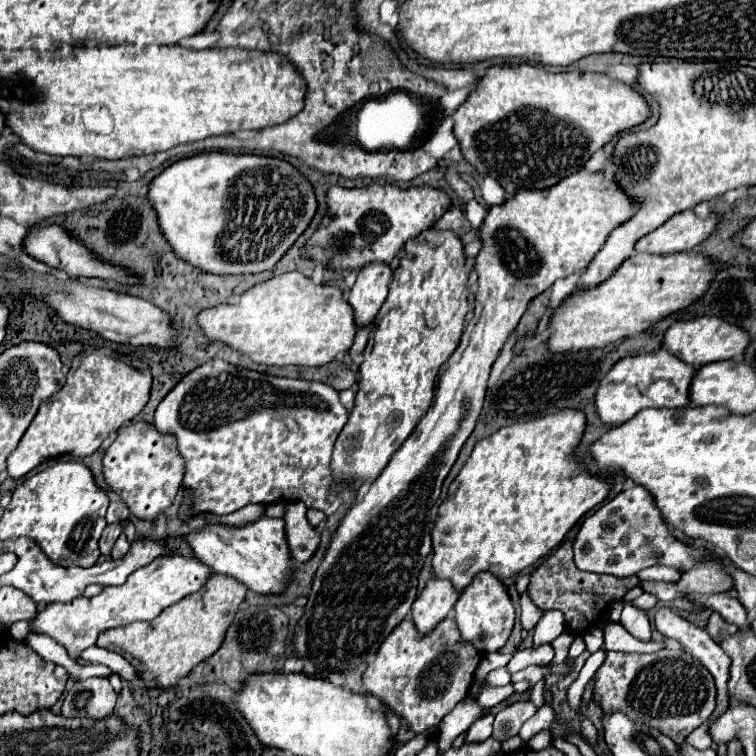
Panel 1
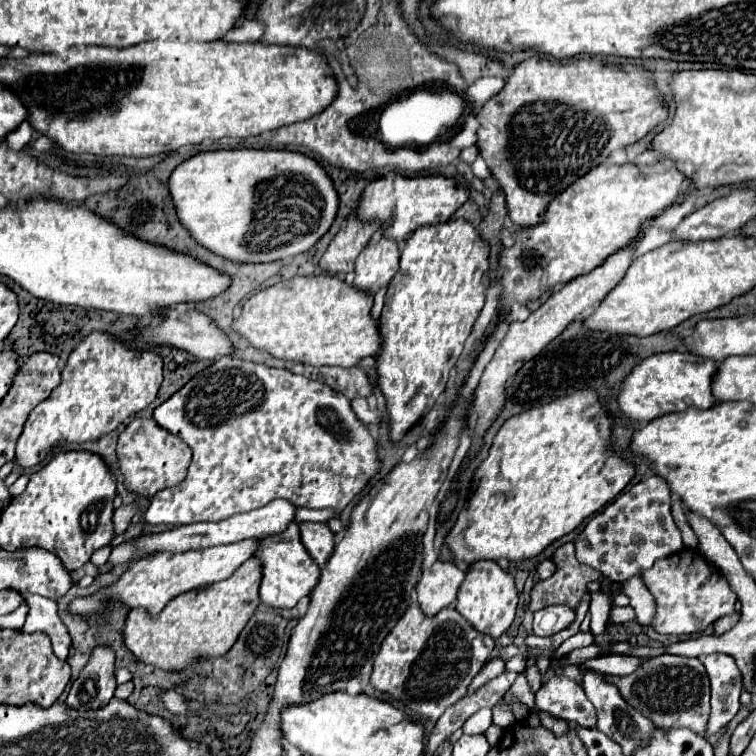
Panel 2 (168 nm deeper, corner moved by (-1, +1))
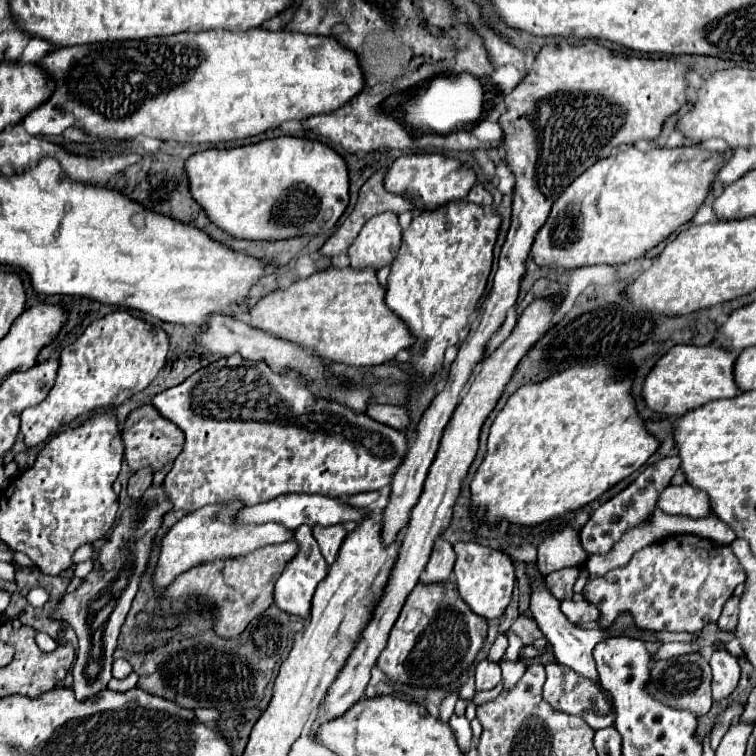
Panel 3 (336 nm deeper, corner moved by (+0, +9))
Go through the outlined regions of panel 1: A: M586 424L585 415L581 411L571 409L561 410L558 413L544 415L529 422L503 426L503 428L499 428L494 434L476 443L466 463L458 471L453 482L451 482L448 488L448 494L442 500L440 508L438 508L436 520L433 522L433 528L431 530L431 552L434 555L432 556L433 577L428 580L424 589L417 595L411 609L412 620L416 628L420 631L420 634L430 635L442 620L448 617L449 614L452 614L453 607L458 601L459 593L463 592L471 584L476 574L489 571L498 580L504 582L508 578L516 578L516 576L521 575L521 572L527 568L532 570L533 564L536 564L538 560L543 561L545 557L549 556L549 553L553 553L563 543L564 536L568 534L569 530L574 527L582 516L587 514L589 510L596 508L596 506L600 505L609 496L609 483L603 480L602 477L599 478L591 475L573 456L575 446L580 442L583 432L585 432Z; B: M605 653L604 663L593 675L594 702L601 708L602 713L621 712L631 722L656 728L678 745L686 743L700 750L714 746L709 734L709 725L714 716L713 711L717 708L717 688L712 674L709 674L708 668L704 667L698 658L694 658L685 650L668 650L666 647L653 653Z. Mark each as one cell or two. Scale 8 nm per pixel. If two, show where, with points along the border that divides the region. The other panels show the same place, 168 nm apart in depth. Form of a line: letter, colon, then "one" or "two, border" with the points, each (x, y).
A: two, border (433, 577), (446, 579), (458, 593)
B: two, border (709, 722), (704, 721), (696, 727), (684, 739), (685, 742)

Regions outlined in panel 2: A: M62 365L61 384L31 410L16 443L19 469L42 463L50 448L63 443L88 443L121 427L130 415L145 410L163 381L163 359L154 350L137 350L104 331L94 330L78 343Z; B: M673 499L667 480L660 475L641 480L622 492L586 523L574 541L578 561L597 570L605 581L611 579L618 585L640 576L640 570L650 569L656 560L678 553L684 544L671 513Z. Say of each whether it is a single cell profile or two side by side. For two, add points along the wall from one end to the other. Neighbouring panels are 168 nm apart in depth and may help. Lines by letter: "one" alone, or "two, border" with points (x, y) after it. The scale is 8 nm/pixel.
A: one
B: one

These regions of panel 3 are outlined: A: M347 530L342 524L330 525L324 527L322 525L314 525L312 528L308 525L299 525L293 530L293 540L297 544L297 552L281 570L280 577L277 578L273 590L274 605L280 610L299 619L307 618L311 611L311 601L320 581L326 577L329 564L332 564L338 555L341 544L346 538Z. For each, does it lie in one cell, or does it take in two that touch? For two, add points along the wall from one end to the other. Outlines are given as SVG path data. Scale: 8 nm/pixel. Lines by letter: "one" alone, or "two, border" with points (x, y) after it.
A: two, border (312, 528), (313, 539), (328, 564)

